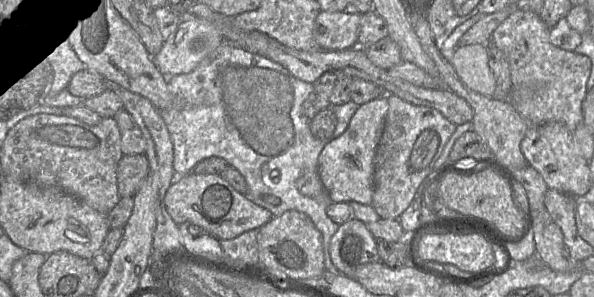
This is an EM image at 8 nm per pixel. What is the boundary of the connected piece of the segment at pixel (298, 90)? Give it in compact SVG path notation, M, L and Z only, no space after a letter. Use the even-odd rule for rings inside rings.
M225 40L192 71L166 77L174 96L174 107L158 110L173 143L173 167L176 174L185 176L191 173L197 163L211 156L225 159L244 176L248 185L246 196L255 204L269 210L274 217L288 210L306 214L322 235L325 270L339 273L329 251L330 240L339 225L327 215L327 205L301 194L296 186L303 172L318 172L318 157L325 145L331 141L331 138L319 139L313 136L310 120L303 114L302 105L314 91L313 84L296 78L277 62L233 46Z

